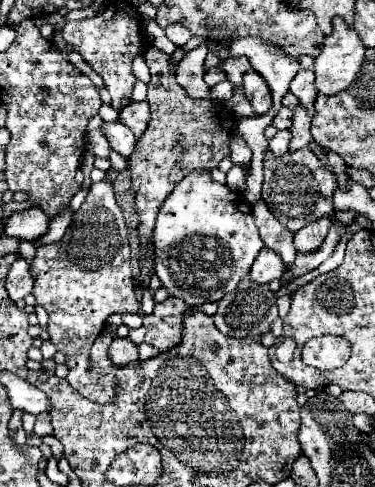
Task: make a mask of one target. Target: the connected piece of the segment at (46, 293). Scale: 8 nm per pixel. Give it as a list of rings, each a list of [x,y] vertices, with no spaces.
[[[109,178],[91,184],[85,202],[73,216],[61,242],[37,248],[31,276],[35,278],[33,296],[49,312],[51,342],[67,356],[67,382],[91,402],[111,402],[115,380],[91,374],[89,348],[111,314],[139,312],[139,300],[133,284],[129,226],[115,202],[113,182]]]

